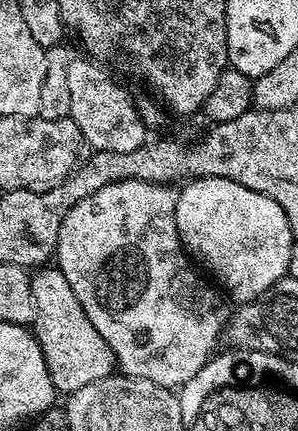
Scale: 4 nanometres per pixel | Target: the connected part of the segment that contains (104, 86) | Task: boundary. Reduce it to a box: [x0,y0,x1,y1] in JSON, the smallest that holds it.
[67,58,149,154]

